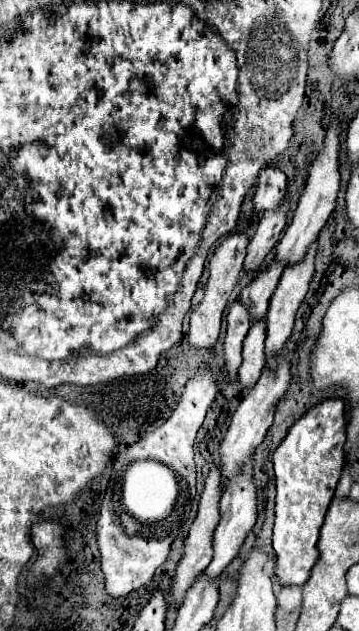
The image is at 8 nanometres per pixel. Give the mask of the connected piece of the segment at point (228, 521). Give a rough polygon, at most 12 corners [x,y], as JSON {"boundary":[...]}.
{"boundary":[[245,467],[221,495],[213,539],[217,577],[257,521],[257,485]]}

